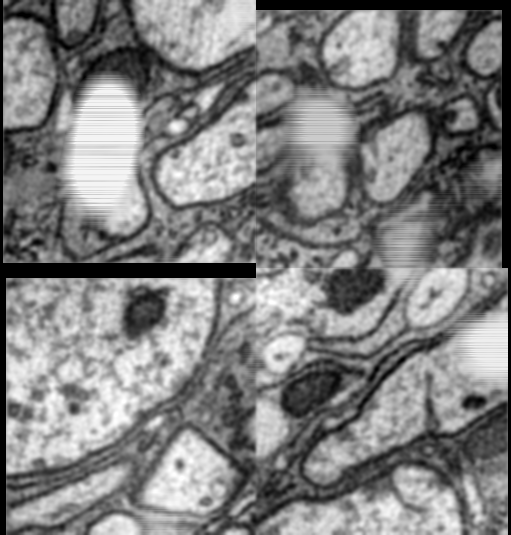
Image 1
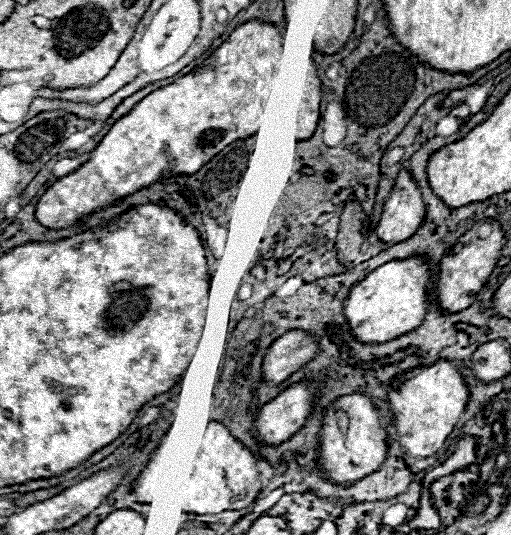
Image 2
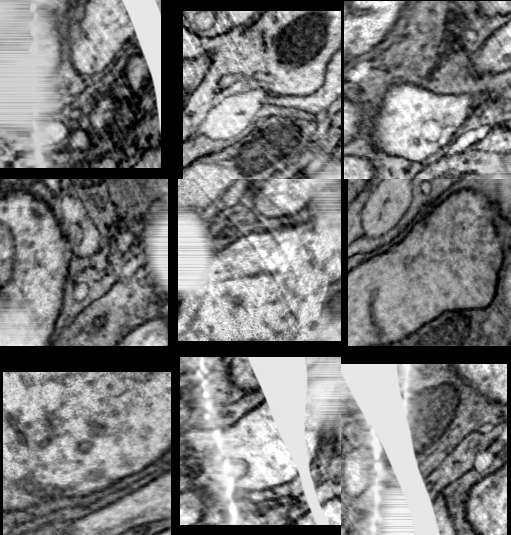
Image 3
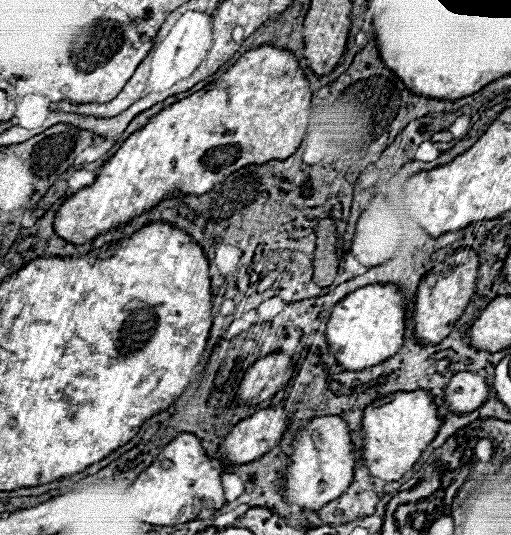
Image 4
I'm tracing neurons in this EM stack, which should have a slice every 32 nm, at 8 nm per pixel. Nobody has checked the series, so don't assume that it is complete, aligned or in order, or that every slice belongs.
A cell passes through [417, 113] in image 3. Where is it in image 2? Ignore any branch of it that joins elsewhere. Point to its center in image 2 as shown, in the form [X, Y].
[219, 474]

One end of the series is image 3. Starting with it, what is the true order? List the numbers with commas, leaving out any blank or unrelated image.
3, 1, 2, 4

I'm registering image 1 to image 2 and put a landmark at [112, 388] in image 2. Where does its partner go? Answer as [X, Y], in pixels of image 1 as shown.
[122, 394]

